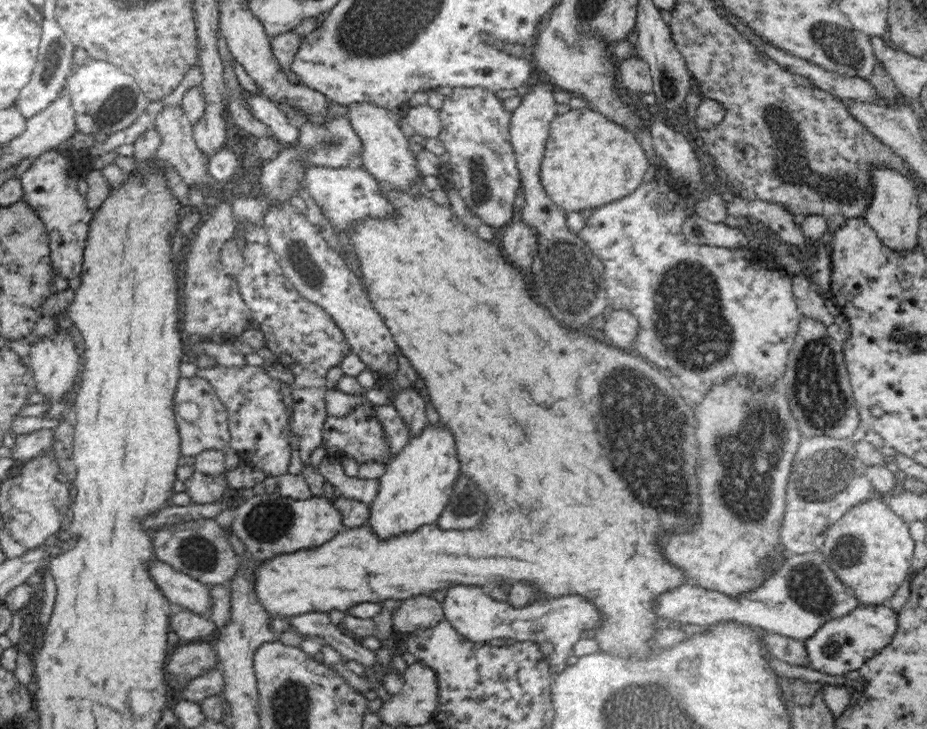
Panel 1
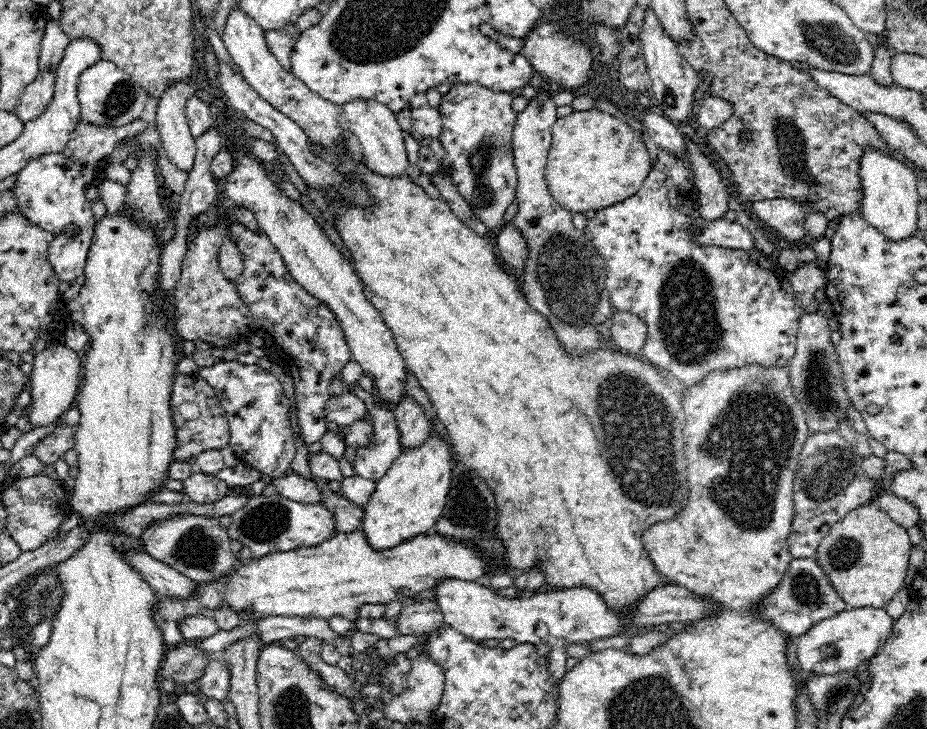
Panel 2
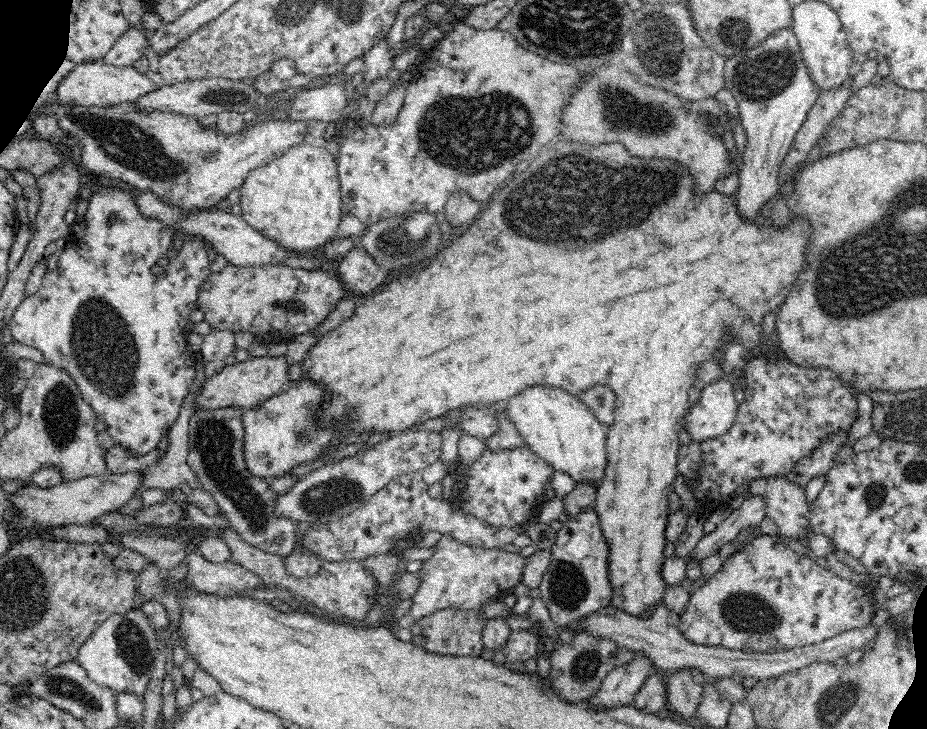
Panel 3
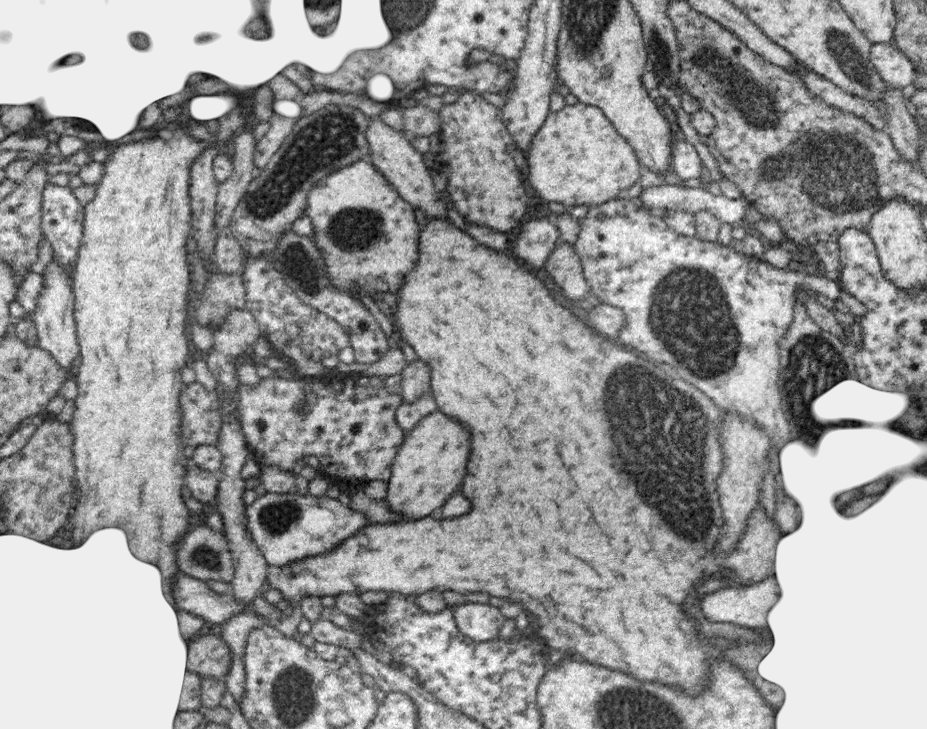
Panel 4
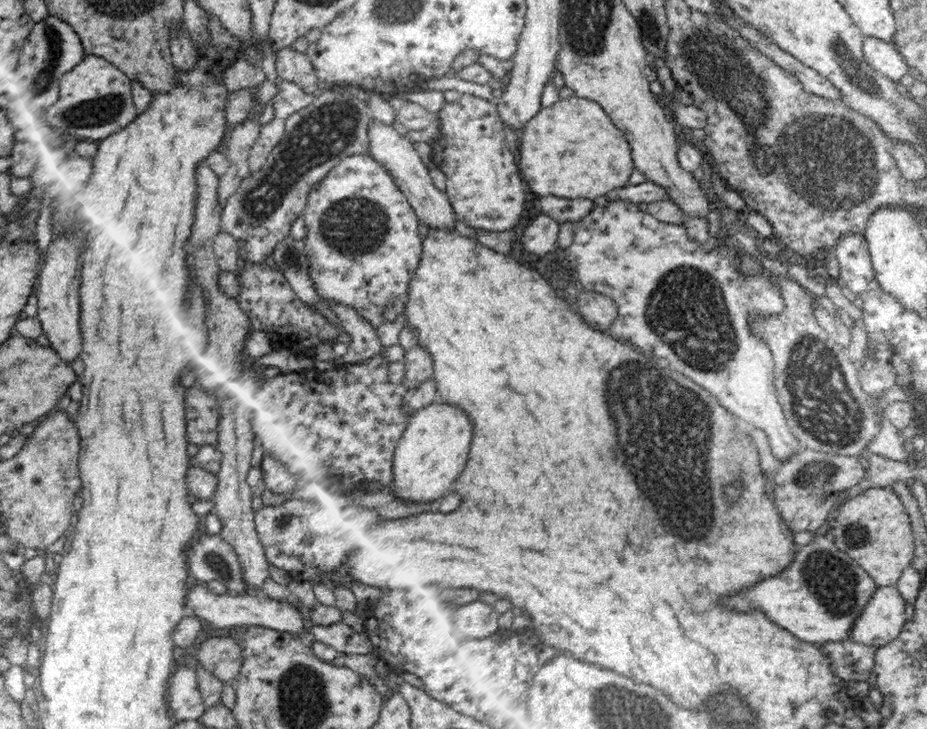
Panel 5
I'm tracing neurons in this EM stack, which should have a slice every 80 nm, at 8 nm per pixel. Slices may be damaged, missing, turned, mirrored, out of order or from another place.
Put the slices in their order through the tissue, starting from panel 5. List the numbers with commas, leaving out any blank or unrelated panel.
5, 4, 3, 1, 2

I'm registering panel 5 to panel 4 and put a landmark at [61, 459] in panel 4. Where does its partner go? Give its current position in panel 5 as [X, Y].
[64, 463]

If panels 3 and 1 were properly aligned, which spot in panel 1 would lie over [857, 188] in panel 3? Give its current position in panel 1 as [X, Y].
[729, 704]

